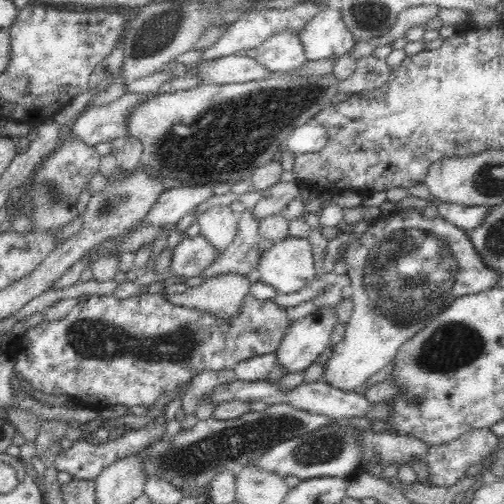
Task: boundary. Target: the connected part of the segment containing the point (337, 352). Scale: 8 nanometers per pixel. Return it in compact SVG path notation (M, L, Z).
M418 208L400 213L392 212L383 219L370 223L360 238L346 246L344 259L353 288L350 298L353 304L352 314L345 325L344 338L333 348L319 379L343 392L356 392L359 386L364 386L367 379L393 363L400 345L448 308L452 300L491 289L500 276L500 271L496 272L482 263L482 258L472 247L464 229L444 221L442 217L426 219Z

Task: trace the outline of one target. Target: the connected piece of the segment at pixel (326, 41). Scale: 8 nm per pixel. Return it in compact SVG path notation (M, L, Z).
M332 6L322 8L297 36L307 61L336 59L349 52L356 44L340 17L339 9Z

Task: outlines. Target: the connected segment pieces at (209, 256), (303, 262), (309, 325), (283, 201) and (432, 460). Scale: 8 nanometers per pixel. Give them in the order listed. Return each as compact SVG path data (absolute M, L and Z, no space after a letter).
M202 235L193 238L185 236L173 248L172 262L166 276L198 276L220 252L208 243Z
M290 235L260 254L259 281L282 294L302 290L316 272L314 257L309 239Z
M335 306L314 307L314 310L305 317L293 322L281 338L279 347L275 350L277 365L283 368L287 373L302 372L316 361L316 358L328 348L336 323L338 323L338 314Z
M279 181L263 192L260 202L251 210L252 215L258 219L259 224L263 218L280 213L291 200L300 197L302 189L296 181Z
M489 428L471 429L453 442L430 446L422 462L428 467L429 486L450 486L473 464L481 463L497 448L499 437Z

